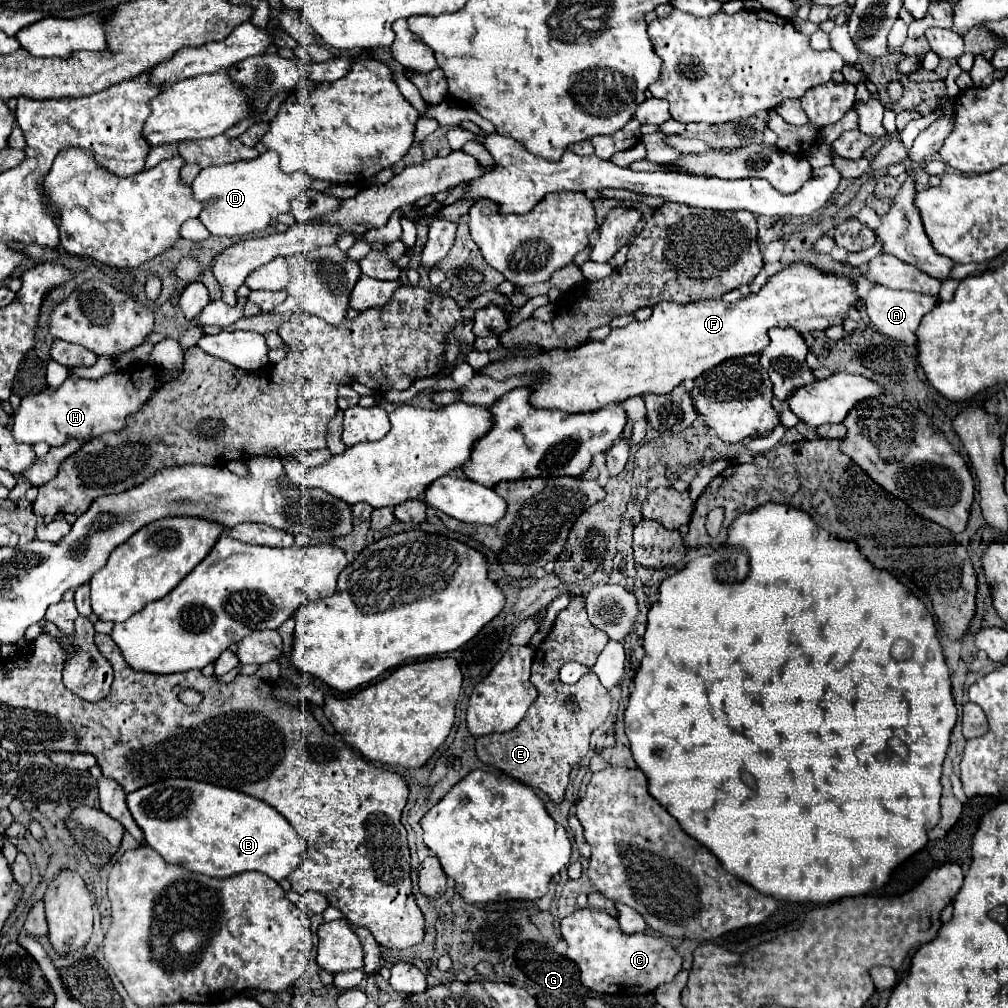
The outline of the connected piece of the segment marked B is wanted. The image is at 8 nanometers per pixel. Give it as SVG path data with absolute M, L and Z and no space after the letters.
M187 778L161 780L127 794L127 806L137 826L143 830L147 844L155 852L159 852L165 862L183 866L191 872L211 878L229 878L247 870L255 870L281 882L301 864L305 856L303 840L297 836L295 828L291 828L291 824L279 812L275 812L275 808L263 804L263 800L259 798L241 794L237 790L211 786L207 782L195 782Z

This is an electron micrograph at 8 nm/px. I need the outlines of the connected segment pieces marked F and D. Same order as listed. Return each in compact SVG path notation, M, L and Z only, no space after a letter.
M793 262L775 276L769 278L769 282L757 292L739 298L733 304L727 304L719 298L705 300L705 302L691 302L691 304L675 304L675 302L659 302L653 306L653 314L645 322L631 322L629 326L615 328L611 334L601 340L589 340L581 348L575 350L551 350L537 356L517 356L507 358L501 362L493 362L481 372L495 378L505 380L509 376L521 376L525 372L539 372L539 368L545 370L545 378L541 384L533 384L531 404L535 408L557 408L561 412L573 414L573 412L589 412L589 410L601 410L603 406L623 402L631 396L639 394L667 394L675 386L683 384L687 378L697 378L709 368L715 368L723 360L747 356L747 354L759 354L769 344L769 328L793 328L801 336L813 334L813 332L825 332L831 326L843 324L843 320L849 316L849 310L857 310L861 304L861 296L857 294L857 282L843 274L829 274L823 272L817 266L811 266L807 262Z
M267 150L255 160L231 162L201 170L191 188L193 196L203 202L199 218L213 236L243 236L255 230L265 230L279 214L291 212L291 200L307 190L313 182L315 178L307 176L305 172L283 174L279 168L279 154Z

